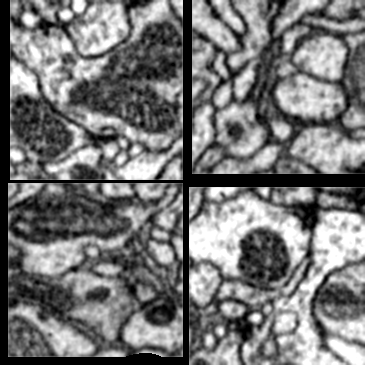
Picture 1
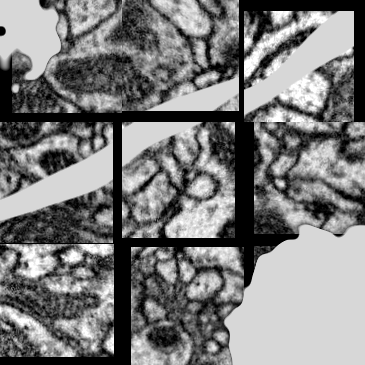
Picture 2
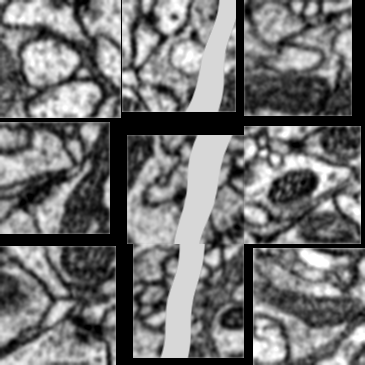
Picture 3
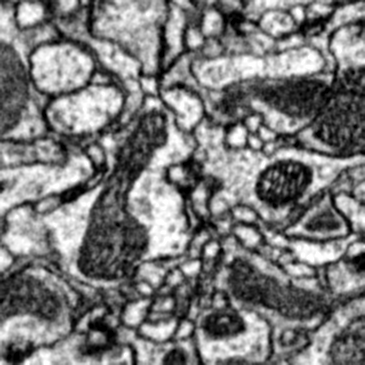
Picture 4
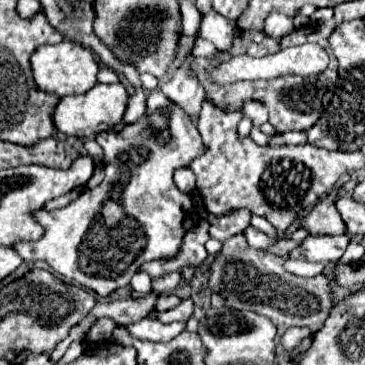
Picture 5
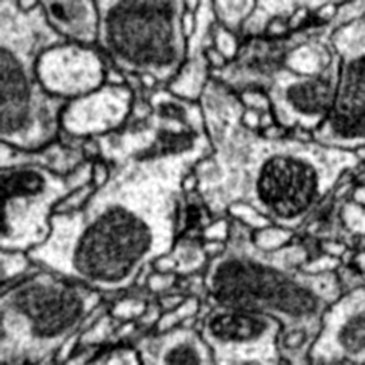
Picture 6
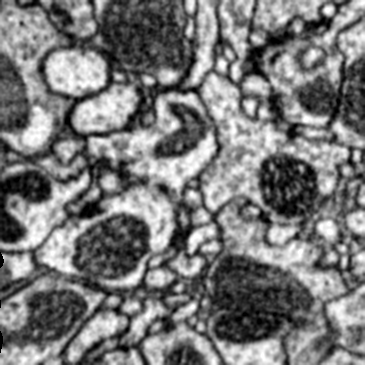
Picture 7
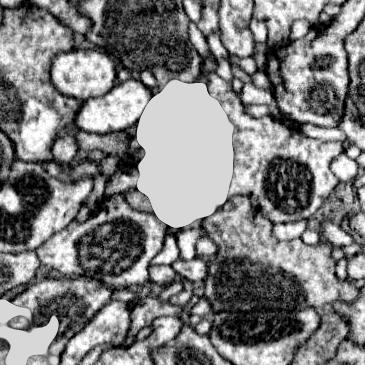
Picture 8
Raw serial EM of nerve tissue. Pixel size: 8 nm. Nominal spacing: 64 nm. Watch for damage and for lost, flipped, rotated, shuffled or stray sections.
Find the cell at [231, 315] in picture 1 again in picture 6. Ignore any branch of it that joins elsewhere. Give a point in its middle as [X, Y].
[168, 302]

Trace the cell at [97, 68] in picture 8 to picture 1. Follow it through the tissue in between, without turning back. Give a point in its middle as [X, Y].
[322, 57]

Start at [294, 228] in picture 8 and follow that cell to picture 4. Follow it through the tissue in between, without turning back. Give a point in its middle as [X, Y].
[249, 236]

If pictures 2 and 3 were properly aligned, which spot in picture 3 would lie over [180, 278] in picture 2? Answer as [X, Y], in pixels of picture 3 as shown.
[219, 260]

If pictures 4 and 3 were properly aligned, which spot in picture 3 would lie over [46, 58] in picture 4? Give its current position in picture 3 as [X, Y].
[36, 53]

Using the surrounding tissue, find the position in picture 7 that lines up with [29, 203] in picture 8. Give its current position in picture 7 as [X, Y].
[29, 203]

